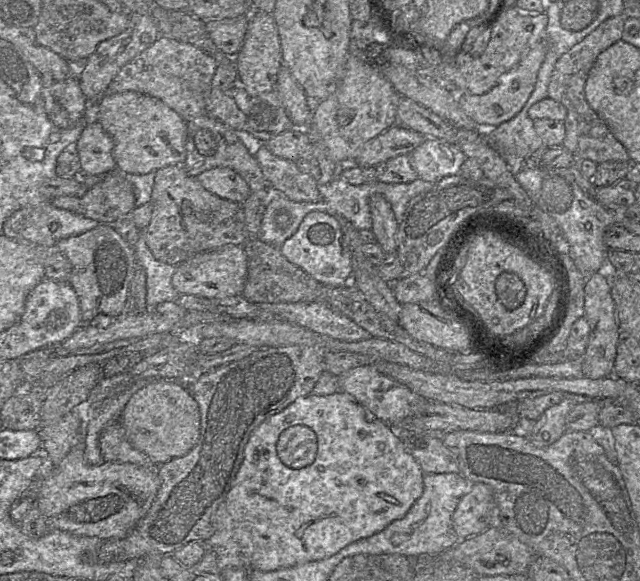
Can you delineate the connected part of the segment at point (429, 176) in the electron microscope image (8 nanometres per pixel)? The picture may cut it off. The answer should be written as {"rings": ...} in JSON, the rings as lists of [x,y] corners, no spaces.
{"rings":[[[426,138],[408,158],[417,178],[430,183],[457,175],[460,166],[467,159],[457,145],[434,138]]]}

